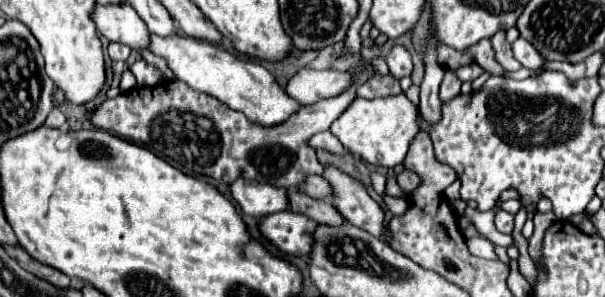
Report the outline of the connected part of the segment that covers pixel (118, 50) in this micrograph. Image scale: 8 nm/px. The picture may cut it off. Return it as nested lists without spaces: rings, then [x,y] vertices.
[[[109,44],[109,58],[111,60],[127,60],[131,56],[131,48],[125,44]]]

